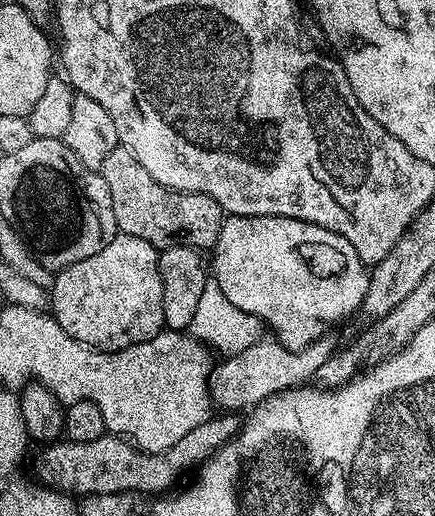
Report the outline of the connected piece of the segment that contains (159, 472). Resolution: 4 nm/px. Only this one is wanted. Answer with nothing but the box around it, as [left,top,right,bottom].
[35,414,241,498]

